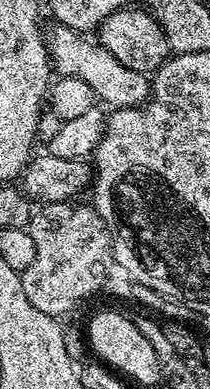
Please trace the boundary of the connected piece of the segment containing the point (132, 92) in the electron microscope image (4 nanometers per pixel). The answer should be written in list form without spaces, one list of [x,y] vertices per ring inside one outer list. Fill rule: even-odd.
[[[55,23],[53,27],[51,32],[49,29],[45,33],[45,38],[46,47],[50,49],[50,63],[58,76],[71,76],[88,82],[95,97],[103,105],[110,104],[111,109],[135,108],[137,104],[144,104],[149,100],[151,77],[147,73],[128,70],[128,66],[116,62],[116,58],[112,58],[112,54],[108,54],[102,44],[87,38],[83,33],[74,32],[59,23]]]

